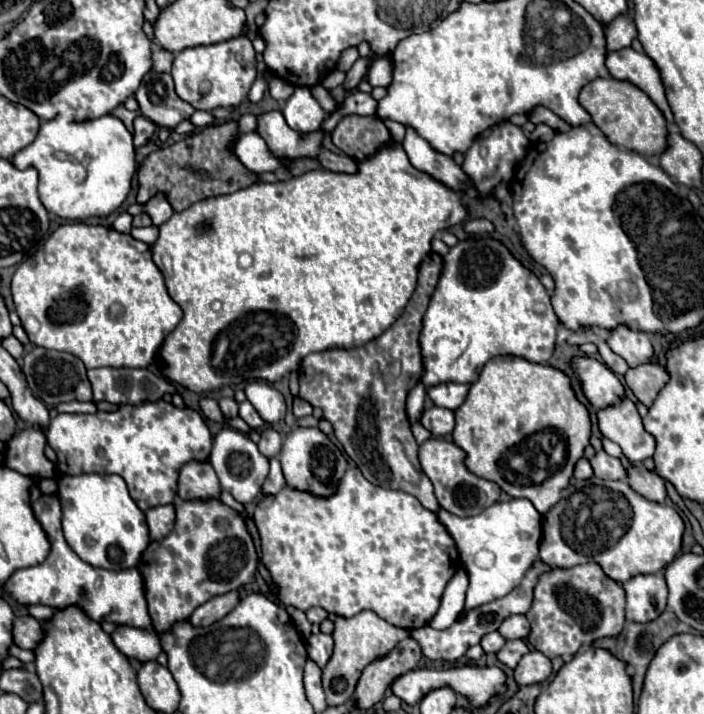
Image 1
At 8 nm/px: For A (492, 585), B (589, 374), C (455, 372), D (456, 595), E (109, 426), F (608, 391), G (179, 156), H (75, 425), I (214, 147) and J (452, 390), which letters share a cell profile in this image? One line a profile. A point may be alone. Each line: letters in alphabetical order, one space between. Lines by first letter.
A
B F
C
D
E H
G I
J

